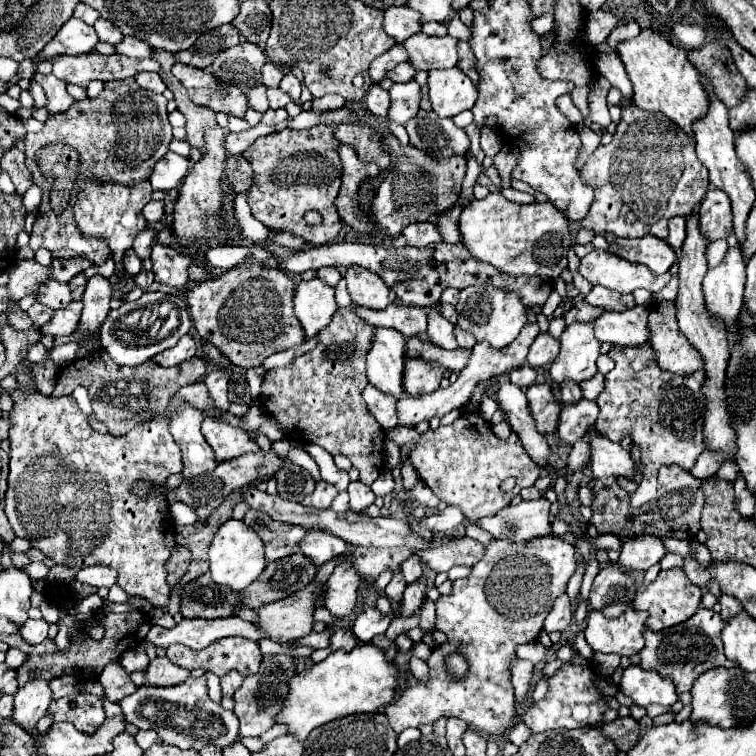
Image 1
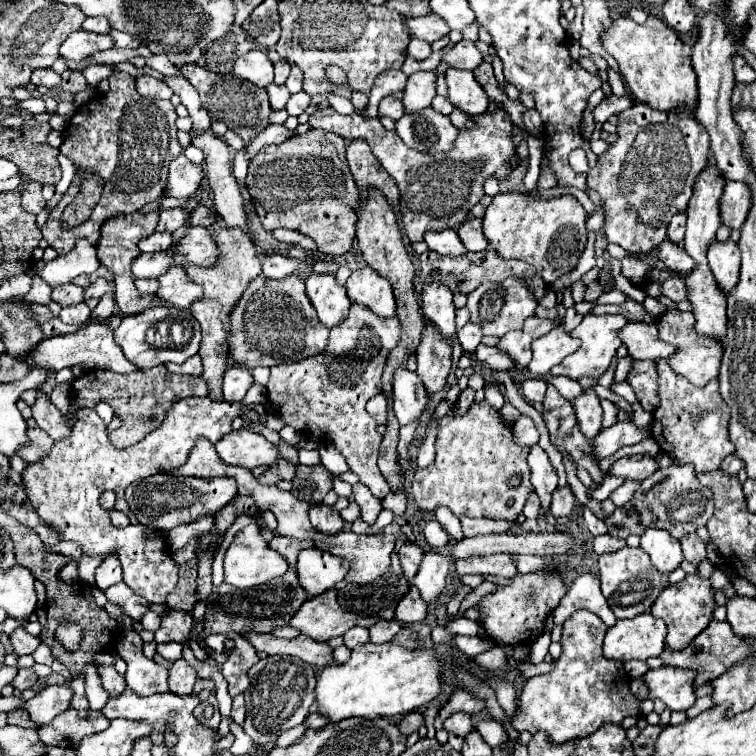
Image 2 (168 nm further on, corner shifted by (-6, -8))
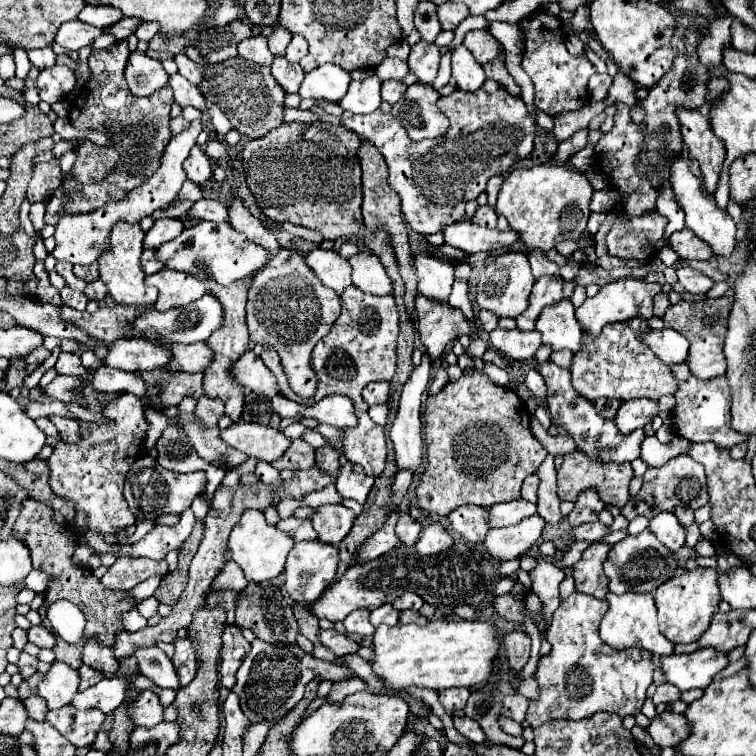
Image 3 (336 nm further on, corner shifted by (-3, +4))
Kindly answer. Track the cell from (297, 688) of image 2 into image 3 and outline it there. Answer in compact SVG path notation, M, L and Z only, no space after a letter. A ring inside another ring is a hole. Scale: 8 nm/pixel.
M255 640L251 644L251 652L245 656L241 668L237 670L237 684L233 692L241 700L241 710L251 722L269 720L269 724L277 724L283 720L303 698L305 686L313 678L337 682L341 678L349 678L351 670L343 666L335 666L331 662L317 660L313 654L303 652L297 644L269 644L263 640Z

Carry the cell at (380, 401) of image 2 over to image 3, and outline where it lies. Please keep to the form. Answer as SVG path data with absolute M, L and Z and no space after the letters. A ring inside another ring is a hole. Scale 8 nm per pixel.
M371 382L363 388L363 400L373 406L373 404L385 404L389 396L389 382Z

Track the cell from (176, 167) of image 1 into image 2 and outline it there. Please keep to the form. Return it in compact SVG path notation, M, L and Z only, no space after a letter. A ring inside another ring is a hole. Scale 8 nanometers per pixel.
M178 156L170 164L170 176L168 176L168 194L174 198L188 198L196 192L204 178L202 166L190 162L186 156Z

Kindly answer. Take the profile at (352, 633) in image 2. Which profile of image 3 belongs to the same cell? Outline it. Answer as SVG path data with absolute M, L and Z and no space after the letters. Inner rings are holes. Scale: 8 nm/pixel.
M355 610L345 618L345 628L349 634L359 636L359 638L371 638L375 628L369 622L369 610Z

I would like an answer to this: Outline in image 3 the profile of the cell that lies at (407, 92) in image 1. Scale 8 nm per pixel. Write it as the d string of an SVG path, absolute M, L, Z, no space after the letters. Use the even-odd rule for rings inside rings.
M419 40L417 44L411 46L407 64L409 64L409 70L417 76L419 84L433 84L433 80L437 76L439 58L441 58L441 52L435 44L427 44L427 42Z

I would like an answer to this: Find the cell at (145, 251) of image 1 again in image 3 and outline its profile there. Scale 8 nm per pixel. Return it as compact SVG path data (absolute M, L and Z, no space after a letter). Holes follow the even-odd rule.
M161 218L153 224L153 228L145 234L145 240L143 240L143 248L157 248L161 246L163 242L169 242L173 240L175 236L181 234L183 230L183 222L181 220L169 220L169 218Z

